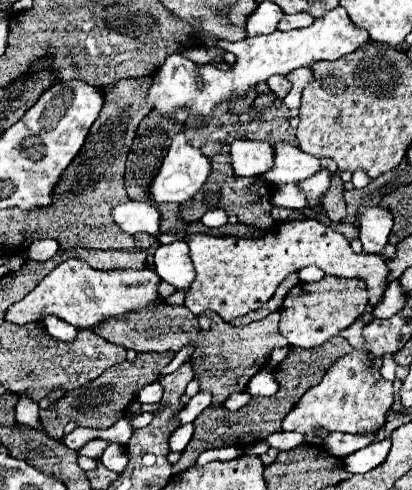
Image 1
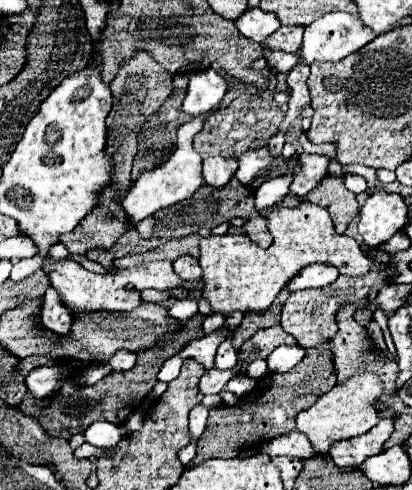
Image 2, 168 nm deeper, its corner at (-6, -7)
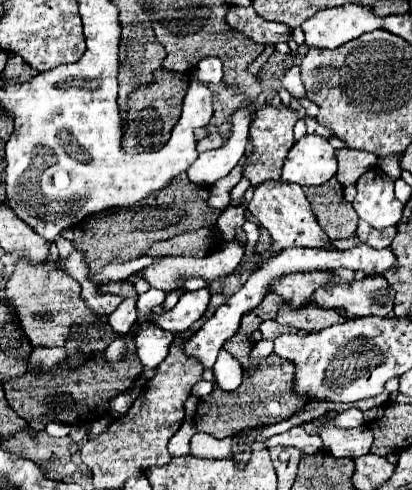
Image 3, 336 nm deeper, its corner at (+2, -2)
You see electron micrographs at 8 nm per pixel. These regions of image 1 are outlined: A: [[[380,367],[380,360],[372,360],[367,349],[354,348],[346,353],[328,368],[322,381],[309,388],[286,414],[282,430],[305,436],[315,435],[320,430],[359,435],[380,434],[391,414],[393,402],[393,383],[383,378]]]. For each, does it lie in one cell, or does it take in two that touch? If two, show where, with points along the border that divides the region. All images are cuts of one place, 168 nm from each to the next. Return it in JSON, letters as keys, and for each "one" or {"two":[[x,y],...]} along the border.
{"A":"one"}

